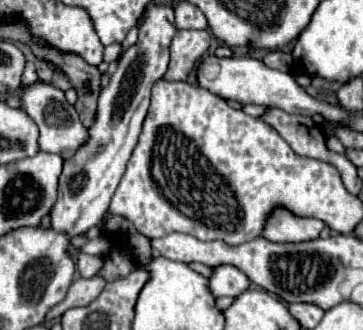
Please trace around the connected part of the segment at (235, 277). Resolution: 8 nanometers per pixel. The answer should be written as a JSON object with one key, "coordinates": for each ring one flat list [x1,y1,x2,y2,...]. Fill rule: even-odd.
{"coordinates":[[221,264,211,268,211,276,209,276,209,290,211,294,217,296,239,296,243,290,247,290,249,280,247,276,229,264]]}

